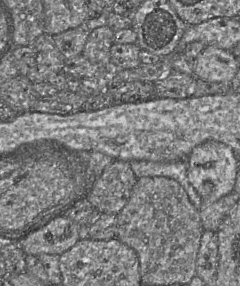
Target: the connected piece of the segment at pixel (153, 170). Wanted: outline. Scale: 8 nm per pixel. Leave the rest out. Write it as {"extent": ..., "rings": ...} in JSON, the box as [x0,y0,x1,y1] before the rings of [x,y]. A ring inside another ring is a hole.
{"extent":[130,160,203,210],"rings":[[[183,160],[174,162],[131,161],[130,165],[138,179],[167,177],[176,180],[186,191],[194,207],[200,210],[203,199],[188,180],[187,162]]]}

